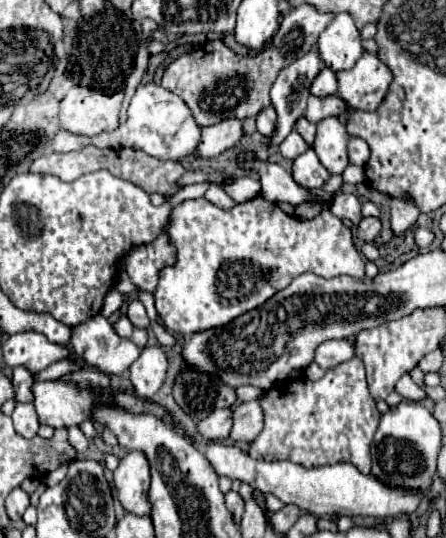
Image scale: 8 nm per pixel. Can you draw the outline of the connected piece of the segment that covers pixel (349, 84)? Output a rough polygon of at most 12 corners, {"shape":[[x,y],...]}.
{"shape":[[365,53],[337,73],[337,95],[375,111],[393,81],[391,69]]}

